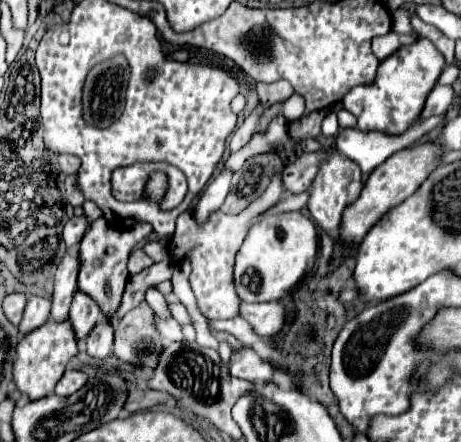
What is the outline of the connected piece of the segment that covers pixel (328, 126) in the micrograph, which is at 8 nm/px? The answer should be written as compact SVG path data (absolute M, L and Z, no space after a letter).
M328 113L322 121L322 135L330 137L330 135L336 135L338 133L338 121L336 121L336 113Z

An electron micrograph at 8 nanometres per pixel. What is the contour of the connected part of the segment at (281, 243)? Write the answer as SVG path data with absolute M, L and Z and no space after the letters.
M274 213L252 225L234 265L234 281L240 301L280 301L292 293L302 277L314 269L318 257L316 225L302 213Z

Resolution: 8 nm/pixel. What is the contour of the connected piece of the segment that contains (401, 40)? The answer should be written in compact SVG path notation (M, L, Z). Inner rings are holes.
M388 33L388 35L384 35L384 37L376 37L374 41L372 41L372 51L374 51L374 55L380 59L380 61L384 61L386 57L390 57L390 55L394 55L400 47L408 47L408 45L412 45L414 43L414 39L412 37L408 37L408 35L398 35L398 33Z

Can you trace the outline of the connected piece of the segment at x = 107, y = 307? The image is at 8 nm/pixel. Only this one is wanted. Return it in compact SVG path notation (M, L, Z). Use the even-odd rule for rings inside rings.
M136 223L128 229L122 229L124 233L112 233L112 231L94 231L88 229L82 243L80 243L80 273L78 273L78 289L92 297L104 319L112 321L112 317L118 313L124 287L126 287L126 261L132 251L132 245L138 245L144 237L152 233L150 223ZM126 233L128 233L128 249L126 249Z

